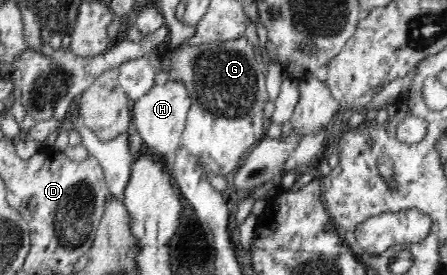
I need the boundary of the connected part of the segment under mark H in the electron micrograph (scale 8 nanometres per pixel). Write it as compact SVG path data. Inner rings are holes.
M169 79L162 87L154 87L137 102L132 103L132 123L137 126L137 132L143 140L142 151L163 159L170 165L175 159L175 153L181 146L182 134L186 127L186 117L191 107L191 98L185 90L181 79Z

